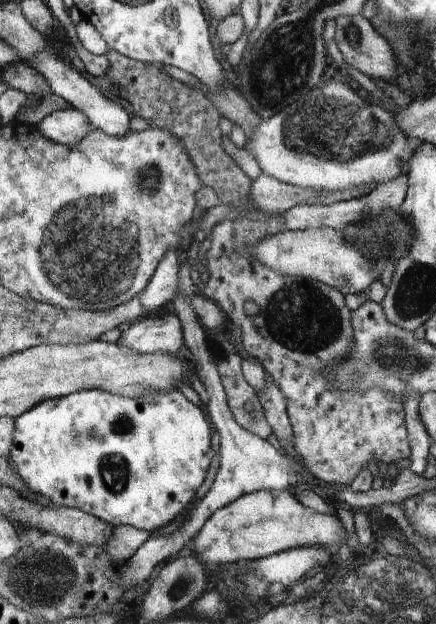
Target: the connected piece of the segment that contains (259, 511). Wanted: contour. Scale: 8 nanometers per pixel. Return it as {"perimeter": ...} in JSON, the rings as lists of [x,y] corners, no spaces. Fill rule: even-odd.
{"perimeter":[[[287,489],[280,490],[277,493],[262,490],[244,494],[237,500],[227,504],[227,506],[216,510],[195,535],[196,549],[193,549],[193,552],[198,554],[202,564],[214,568],[219,564],[223,564],[223,562],[234,565],[249,559],[255,561],[299,547],[321,547],[329,553],[335,554],[339,552],[341,544],[347,540],[347,531],[345,531],[345,527],[337,517],[320,511],[315,512],[313,509],[305,507],[295,499],[293,491]]]}

